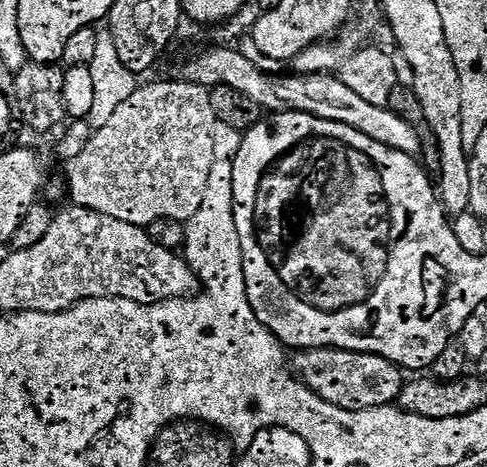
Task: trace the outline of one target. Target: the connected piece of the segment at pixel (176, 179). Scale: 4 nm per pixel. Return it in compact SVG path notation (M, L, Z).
M184 79L140 84L133 96L113 113L108 124L92 132L81 154L71 161L72 204L141 228L161 218L186 223L196 215L205 199L219 123L210 88Z

